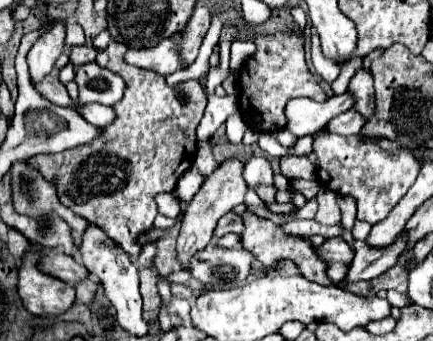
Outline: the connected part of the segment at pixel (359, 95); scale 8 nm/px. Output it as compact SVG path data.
M359 68L355 72L355 76L349 80L347 94L351 94L355 100L353 110L359 112L365 122L369 122L375 116L375 92L373 92L373 78L367 68Z

